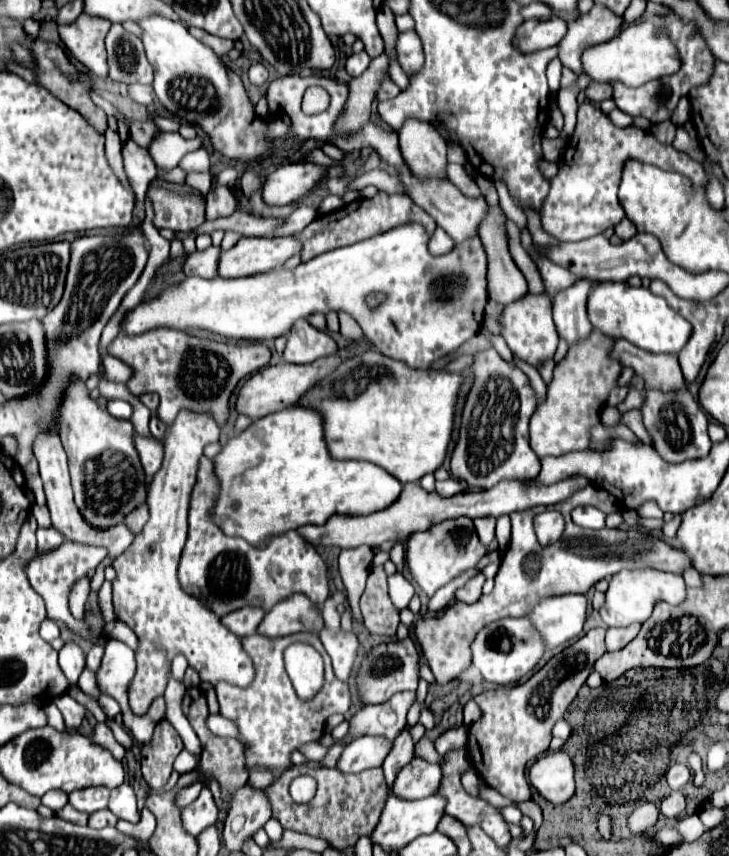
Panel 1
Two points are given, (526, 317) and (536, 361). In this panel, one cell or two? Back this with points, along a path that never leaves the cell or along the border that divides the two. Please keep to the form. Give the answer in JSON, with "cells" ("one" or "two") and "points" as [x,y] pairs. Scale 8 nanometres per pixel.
{"cells":"one","points":[[531,339]]}

